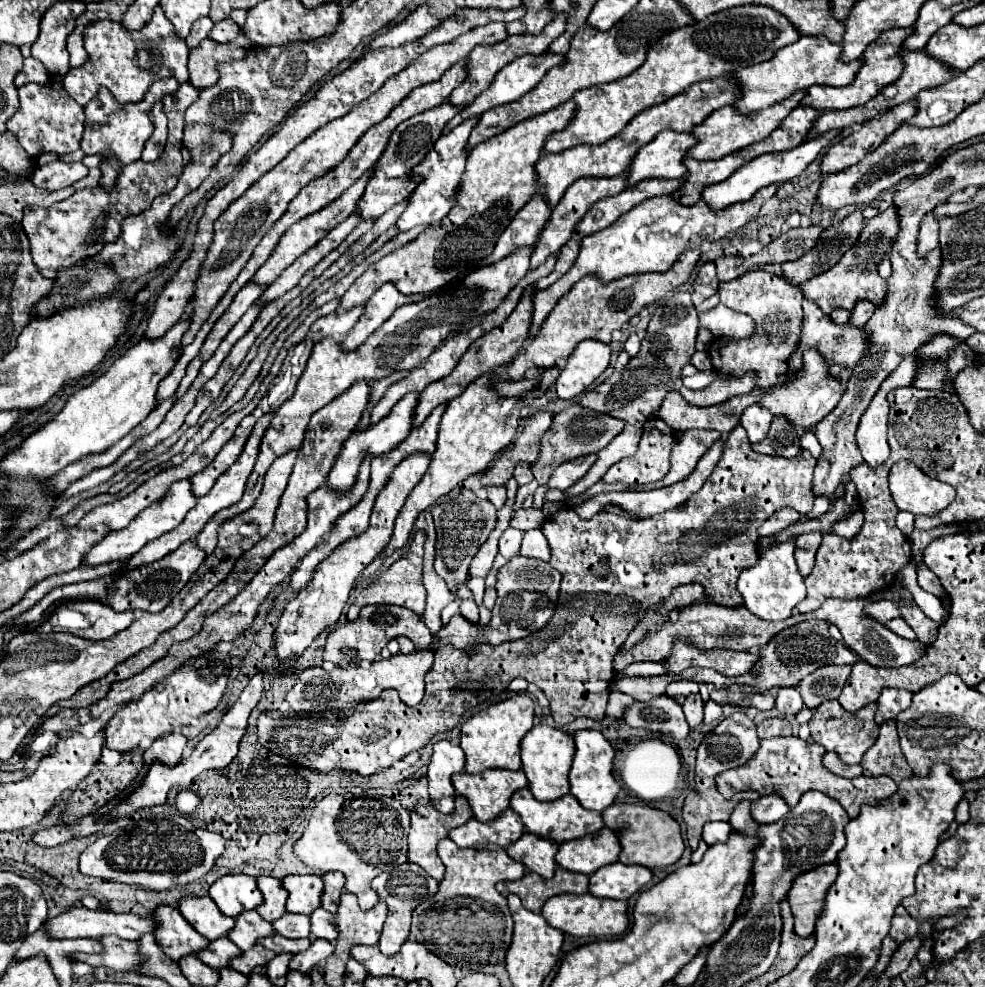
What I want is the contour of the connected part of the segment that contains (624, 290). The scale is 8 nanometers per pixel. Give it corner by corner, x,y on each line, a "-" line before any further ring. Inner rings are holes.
695,247
693,251
685,251
685,255
681,255
681,259
677,259
677,263
673,263
673,267
661,275
627,275
625,279
617,279
613,283
601,283
601,279
597,279
595,275
585,275
575,287
571,287
571,291
565,297
559,299
555,309
547,315
545,323
541,325
539,333
527,343
525,351
517,353
517,359
513,359
509,367
499,371
499,377
523,379
525,371
545,371
549,367
563,369
567,357
583,339
611,343
613,331
621,329
633,315
639,315
643,307
653,305
667,291
685,285
699,257
701,249

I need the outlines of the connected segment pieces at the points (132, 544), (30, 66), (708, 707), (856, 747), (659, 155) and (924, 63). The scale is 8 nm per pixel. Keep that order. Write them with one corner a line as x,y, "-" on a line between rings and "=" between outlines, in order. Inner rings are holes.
181,479
177,483
173,483
169,487
169,491
165,493
163,499
159,499
157,503
153,503
151,507
147,507
145,511
141,511
131,523
129,527
117,531
117,533
109,533
105,539
101,539
87,555
83,565
101,565
101,563
111,563
111,561
127,561
133,553
137,553
143,545
147,545
149,541
165,535
167,531
175,529
187,515
189,509
193,509
197,503
197,497
191,491
191,479
=
33,57
25,59
23,63
23,69
15,75
15,87
23,87
27,83
47,83
49,79
49,71
45,71
45,65
=
711,699
705,703
705,719
703,723
715,723
717,719
721,719
721,705
713,703
=
825,701
815,709
815,717
809,721
811,737
827,751
837,753
843,763
847,765
861,763
865,751
877,741
877,735
879,735
879,725
875,723
875,711
877,711
877,703
869,703
861,711
849,713
841,707
839,701
=
661,131
651,143
641,147
629,167
629,185
637,185
643,179
679,179
685,175
683,157
697,145
697,137
691,133
=
905,51
903,59
905,59
905,69
899,81
895,81
895,87
907,101
915,99
919,91
943,85
955,75
951,67
941,65
939,59
933,59
925,51

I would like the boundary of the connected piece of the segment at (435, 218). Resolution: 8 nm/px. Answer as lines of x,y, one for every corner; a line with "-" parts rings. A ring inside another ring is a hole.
479,117
477,119
467,119
465,123
457,125
455,129
451,129
447,135
439,137
435,147
427,153
425,161
421,165
415,167
413,173
419,173
425,177
423,183
417,185
417,189
411,193
411,201
409,201
409,207
405,209
405,213
399,217
397,221
397,229
399,231
409,231
417,225
421,227
431,227
431,225
437,225
445,215
447,211
455,205
455,195
459,193
459,187
461,187
461,175
465,171
465,163
467,163
467,157
469,157
469,149
467,149
467,139
469,139
469,133
471,129
479,123

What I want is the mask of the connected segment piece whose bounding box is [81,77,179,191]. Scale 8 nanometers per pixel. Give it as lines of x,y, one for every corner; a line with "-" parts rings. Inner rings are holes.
167,77
167,79
161,79
161,81
153,83
141,103
121,105
121,103
117,103
117,99
113,99
111,91
101,89
89,101
89,105
85,105
85,131
83,131
83,139
81,139
81,149
83,149
85,155
101,155
103,157
103,163
99,163
99,169
101,169
99,185
103,189
111,191
115,181
117,181
117,173
121,171
121,167
129,165
129,163
133,163
141,157
143,145
153,131
153,123
149,121
149,109
153,107
155,101
163,99
165,95
169,95
177,89
179,89
177,79
-
109,157
115,157
119,163
117,165
109,163

